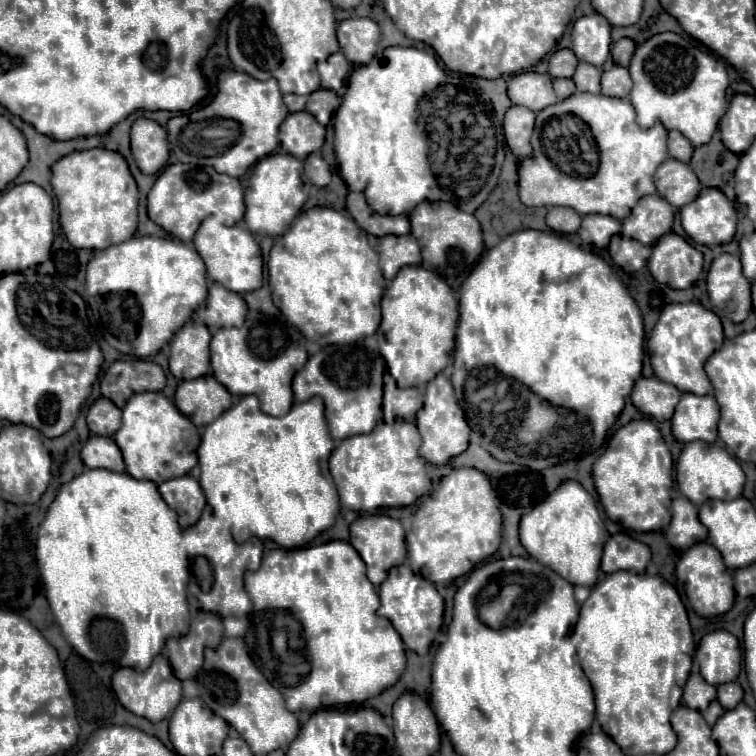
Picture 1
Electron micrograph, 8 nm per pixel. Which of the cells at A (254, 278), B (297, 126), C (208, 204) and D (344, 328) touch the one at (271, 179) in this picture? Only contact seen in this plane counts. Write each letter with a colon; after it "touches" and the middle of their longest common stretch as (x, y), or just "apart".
A: touches (249, 230)
B: touches (292, 155)
C: touches (244, 204)
D: touches (290, 225)

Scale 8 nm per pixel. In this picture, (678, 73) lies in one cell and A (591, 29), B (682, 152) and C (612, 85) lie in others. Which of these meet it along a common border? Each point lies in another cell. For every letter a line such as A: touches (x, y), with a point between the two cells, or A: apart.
A: apart
B: touches (684, 136)
C: touches (631, 81)

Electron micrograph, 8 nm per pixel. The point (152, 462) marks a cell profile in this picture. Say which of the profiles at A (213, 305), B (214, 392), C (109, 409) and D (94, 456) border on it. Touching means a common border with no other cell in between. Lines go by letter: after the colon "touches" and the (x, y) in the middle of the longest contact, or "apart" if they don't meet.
A: apart
B: touches (185, 415)
C: touches (120, 422)
D: touches (121, 452)

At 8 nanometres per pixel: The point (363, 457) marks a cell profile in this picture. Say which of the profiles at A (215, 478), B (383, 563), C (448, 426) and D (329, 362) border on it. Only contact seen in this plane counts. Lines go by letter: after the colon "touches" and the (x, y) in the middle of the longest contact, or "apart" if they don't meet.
A: touches (332, 478)
B: touches (367, 513)
C: touches (420, 441)
D: touches (361, 433)

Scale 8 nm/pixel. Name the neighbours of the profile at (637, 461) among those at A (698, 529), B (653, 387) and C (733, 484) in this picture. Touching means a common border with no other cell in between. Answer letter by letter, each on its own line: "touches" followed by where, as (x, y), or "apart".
A: touches (670, 517)
B: touches (651, 419)
C: touches (673, 475)

